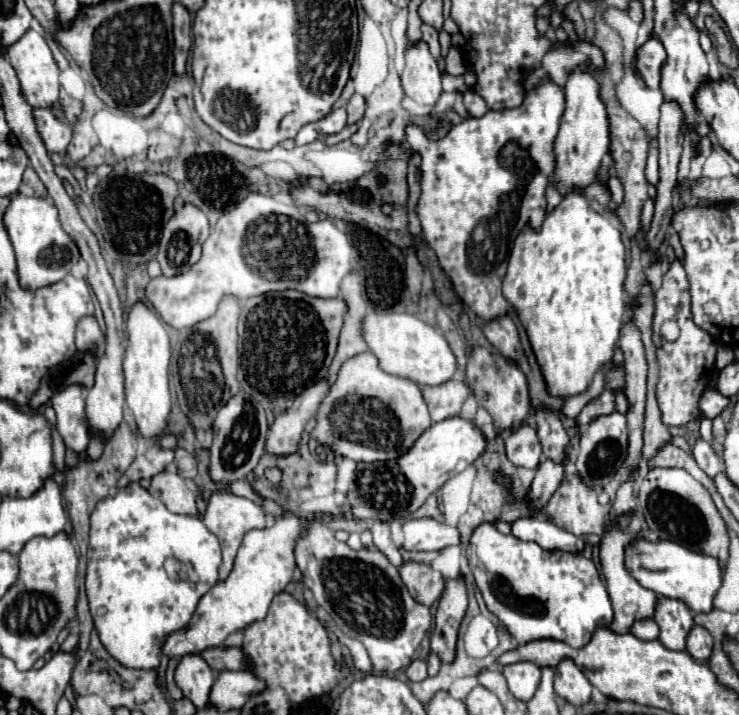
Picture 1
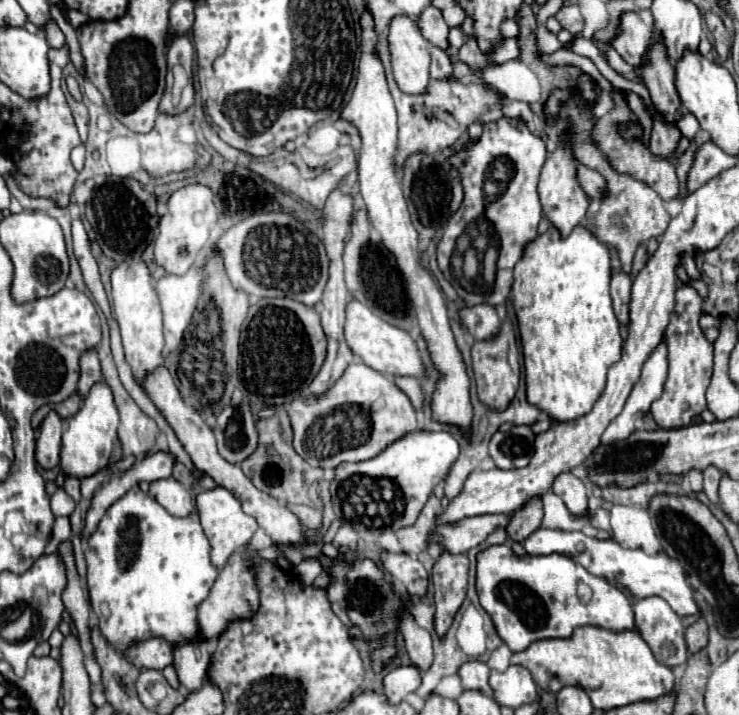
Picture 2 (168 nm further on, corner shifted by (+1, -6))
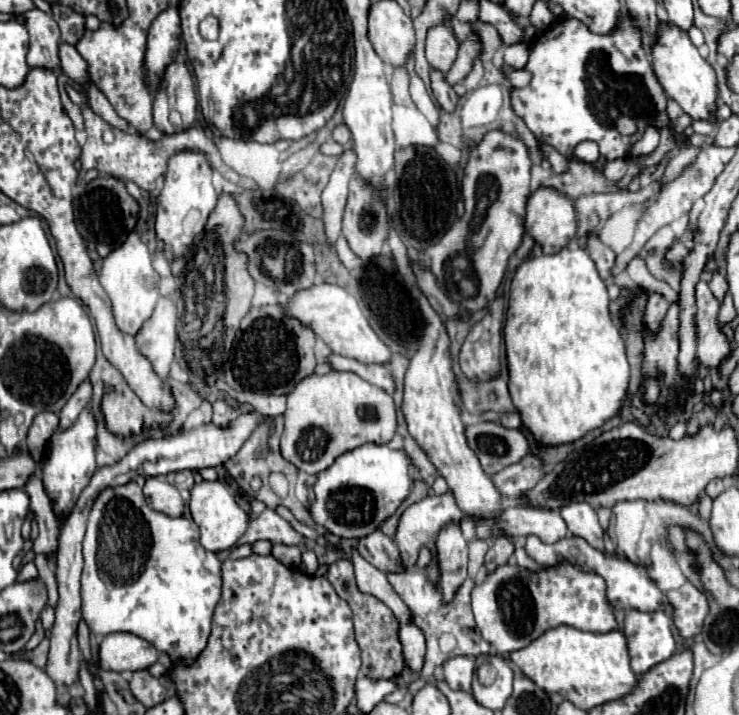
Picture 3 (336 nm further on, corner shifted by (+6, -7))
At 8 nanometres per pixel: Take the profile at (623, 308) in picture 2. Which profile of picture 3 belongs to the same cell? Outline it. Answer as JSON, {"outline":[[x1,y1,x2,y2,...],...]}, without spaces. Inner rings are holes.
{"outline":[[588,237,588,253,596,263,596,269,604,281,612,279,612,267,616,265,616,255,608,245,604,245,598,237]]}

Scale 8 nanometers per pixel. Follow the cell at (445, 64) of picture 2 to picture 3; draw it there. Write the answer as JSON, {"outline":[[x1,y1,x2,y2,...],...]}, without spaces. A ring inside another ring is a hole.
{"outline":[[430,69,430,79,432,79,432,93,438,101,438,105,446,111,454,111,458,103,458,95,454,93,452,85,446,81,446,75,438,69]]}

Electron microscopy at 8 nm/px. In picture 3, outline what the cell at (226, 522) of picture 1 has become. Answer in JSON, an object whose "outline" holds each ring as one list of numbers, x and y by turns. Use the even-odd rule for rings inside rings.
{"outline":[[202,481,200,485,194,485,188,505,192,511,192,519,200,527,200,543,206,551,212,551,212,553,230,551,238,543,238,539,246,533,246,527,250,523,250,517,246,515,246,511,238,507,228,487,220,481]]}

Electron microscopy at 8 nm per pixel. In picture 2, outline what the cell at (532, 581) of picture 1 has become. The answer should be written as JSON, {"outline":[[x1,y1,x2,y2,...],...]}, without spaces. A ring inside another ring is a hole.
{"outline":[[507,544,491,546,477,556,477,592,479,604,491,616,499,638,511,652,521,652,541,638,569,638,577,626,585,624,613,632,635,630,633,606,627,596,605,578,587,572,581,564,557,552,519,558],[579,582,591,588,589,602,579,602]]}

